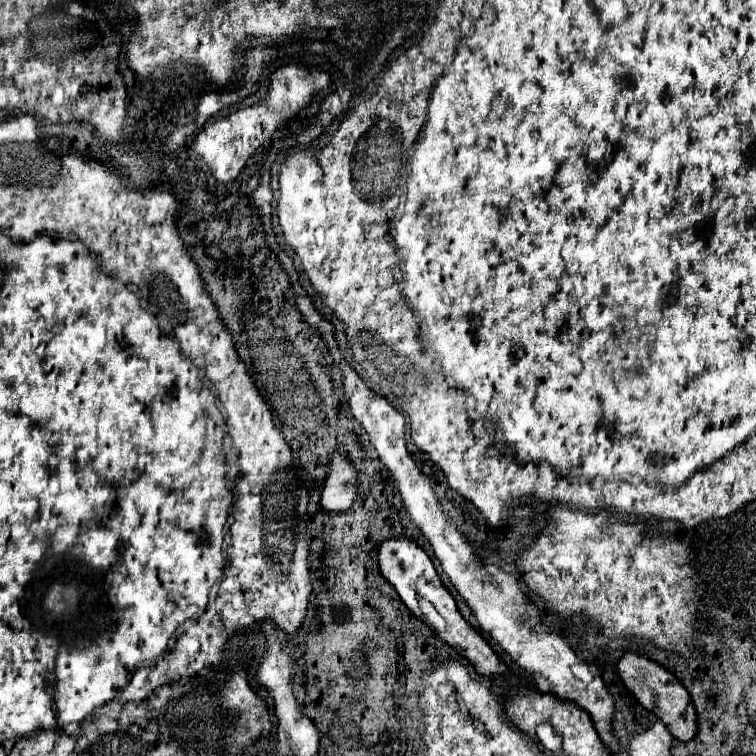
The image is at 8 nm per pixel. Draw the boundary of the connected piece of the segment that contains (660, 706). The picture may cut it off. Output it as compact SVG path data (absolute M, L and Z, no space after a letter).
M627 652L617 662L617 672L619 672L623 684L627 686L627 690L639 700L639 704L643 708L647 708L649 712L653 712L667 726L667 730L671 730L671 734L677 740L683 740L683 742L693 740L693 736L697 734L697 712L689 698L689 692L681 686L681 682L671 672L667 672L657 662L653 662L645 656L637 656L633 652Z

